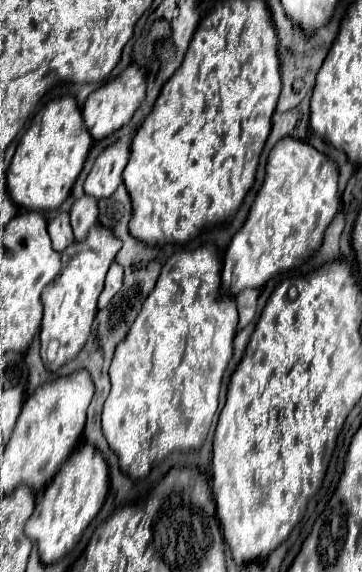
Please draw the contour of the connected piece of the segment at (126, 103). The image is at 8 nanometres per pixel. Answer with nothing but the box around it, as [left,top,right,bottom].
[82,63,146,141]

